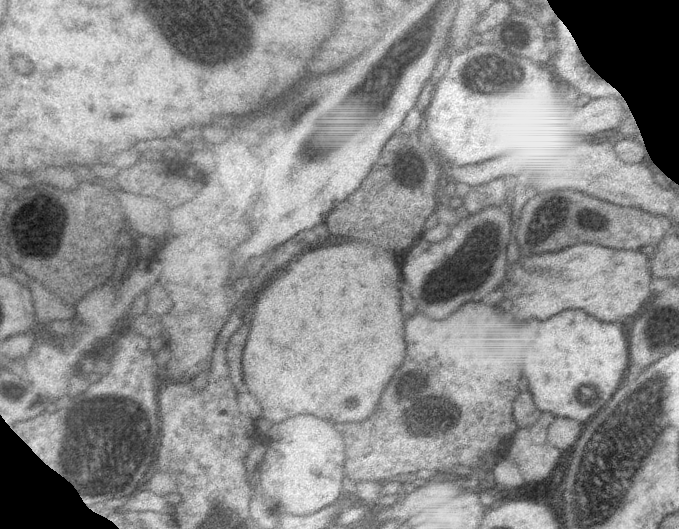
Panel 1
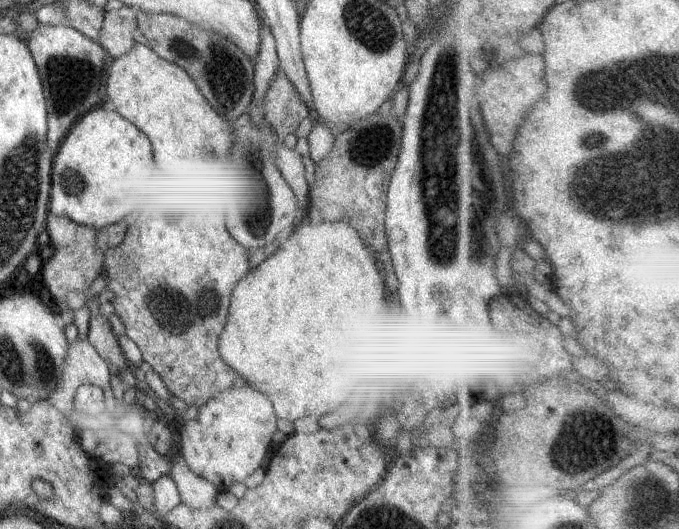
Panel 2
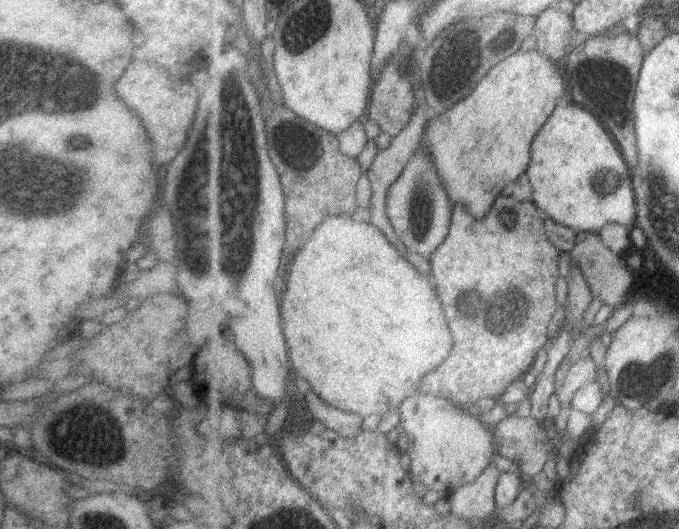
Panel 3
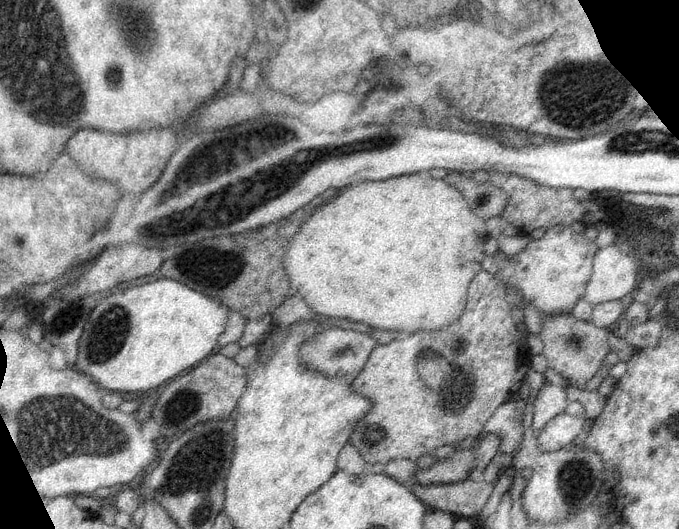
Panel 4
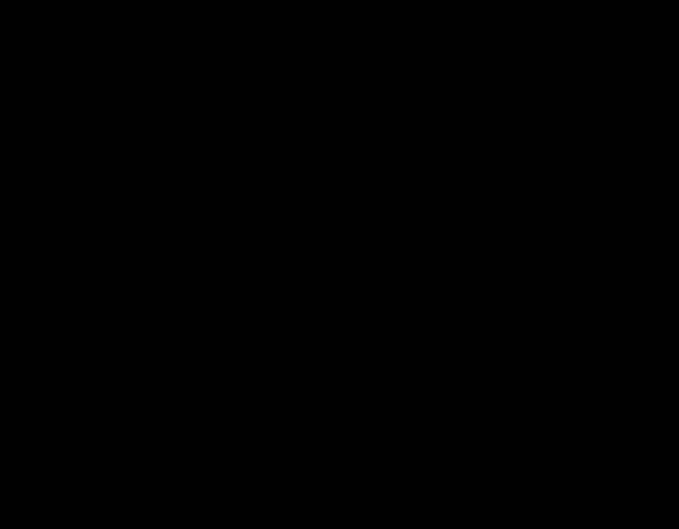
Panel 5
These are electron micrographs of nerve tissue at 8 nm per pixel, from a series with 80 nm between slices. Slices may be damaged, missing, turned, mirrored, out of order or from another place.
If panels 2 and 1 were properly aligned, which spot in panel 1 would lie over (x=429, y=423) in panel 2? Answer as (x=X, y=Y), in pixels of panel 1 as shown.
(x=163, y=313)

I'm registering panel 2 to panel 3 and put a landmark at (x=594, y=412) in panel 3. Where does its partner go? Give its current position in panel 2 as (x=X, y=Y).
(x=84, y=412)

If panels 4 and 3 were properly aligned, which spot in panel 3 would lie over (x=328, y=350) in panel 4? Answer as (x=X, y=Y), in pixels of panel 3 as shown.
(x=412, y=218)

